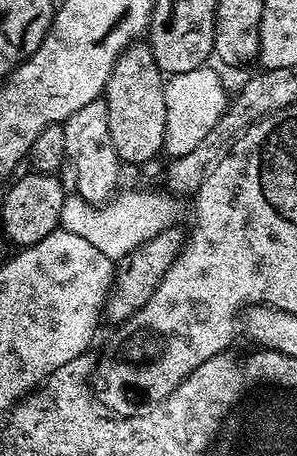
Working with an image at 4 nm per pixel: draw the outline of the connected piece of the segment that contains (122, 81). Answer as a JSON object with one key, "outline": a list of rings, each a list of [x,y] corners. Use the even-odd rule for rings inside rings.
{"outline":[[[145,40],[134,41],[116,59],[112,75],[106,84],[104,100],[108,107],[108,132],[112,134],[112,147],[116,147],[119,162],[130,165],[146,165],[157,153],[164,150],[164,91],[166,83],[162,69],[156,63],[149,44]]]}

